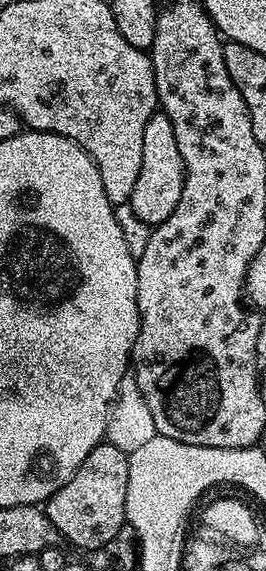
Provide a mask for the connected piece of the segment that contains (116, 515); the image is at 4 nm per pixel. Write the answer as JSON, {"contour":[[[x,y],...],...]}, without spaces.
{"contour":[[[102,441],[85,464],[64,486],[45,503],[53,528],[57,528],[64,543],[72,542],[79,550],[99,550],[110,547],[113,536],[121,532],[127,520],[125,496],[129,488],[129,454],[109,441]]]}

